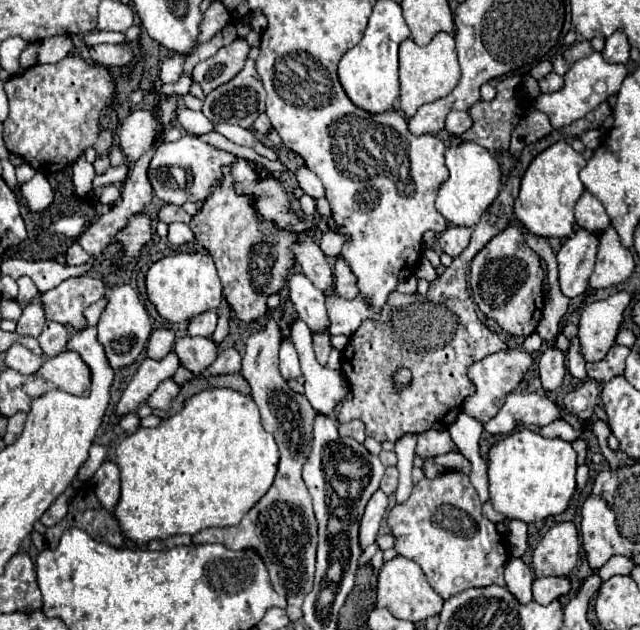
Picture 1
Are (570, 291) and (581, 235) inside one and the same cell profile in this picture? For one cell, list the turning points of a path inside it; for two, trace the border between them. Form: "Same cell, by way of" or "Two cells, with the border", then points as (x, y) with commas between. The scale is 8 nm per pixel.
Same cell, by way of (566, 290)

